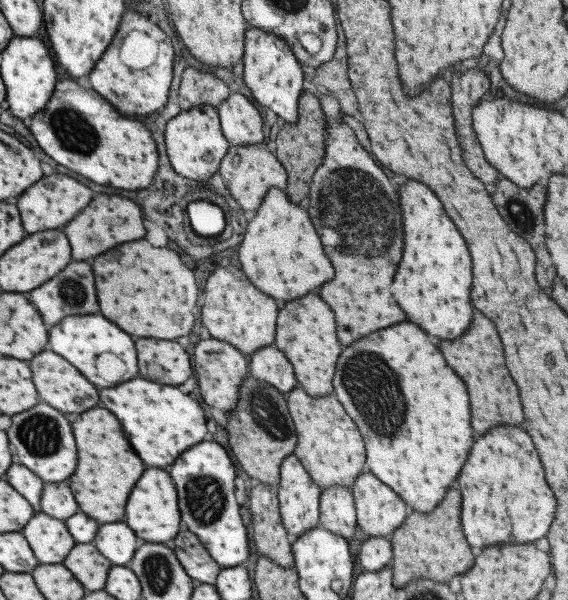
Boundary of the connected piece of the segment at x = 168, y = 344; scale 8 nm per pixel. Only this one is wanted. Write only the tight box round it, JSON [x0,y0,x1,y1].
[134,339,192,385]

